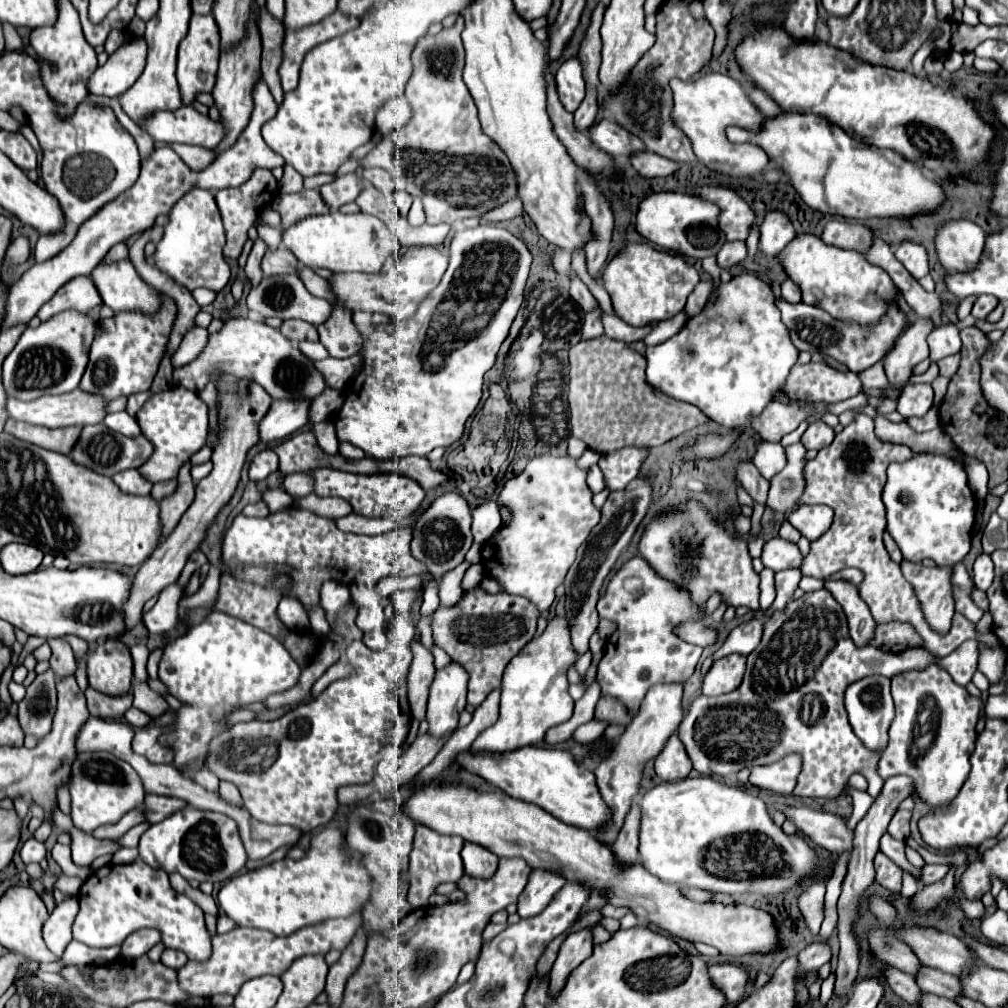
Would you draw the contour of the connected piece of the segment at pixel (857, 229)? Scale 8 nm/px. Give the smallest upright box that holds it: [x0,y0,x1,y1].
[821,221,875,255]

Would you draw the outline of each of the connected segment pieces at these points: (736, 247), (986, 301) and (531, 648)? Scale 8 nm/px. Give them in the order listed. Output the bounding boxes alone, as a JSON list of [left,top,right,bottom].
[[717,241,747,269],[971,295,999,319],[471,615,577,751]]

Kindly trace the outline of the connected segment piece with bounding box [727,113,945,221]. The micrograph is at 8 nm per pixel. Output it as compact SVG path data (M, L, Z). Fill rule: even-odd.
M779 113L777 117L765 117L759 131L745 131L741 127L727 127L727 137L733 143L753 143L761 147L769 159L789 177L791 187L801 195L801 199L815 211L841 215L847 219L865 221L869 217L913 217L917 213L931 213L943 201L943 189L939 183L927 179L915 165L903 159L891 149L869 147L859 139L853 139L837 123L819 115L805 113Z

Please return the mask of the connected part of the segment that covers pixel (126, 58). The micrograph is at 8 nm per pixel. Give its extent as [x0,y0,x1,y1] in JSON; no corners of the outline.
[89,37,145,97]

